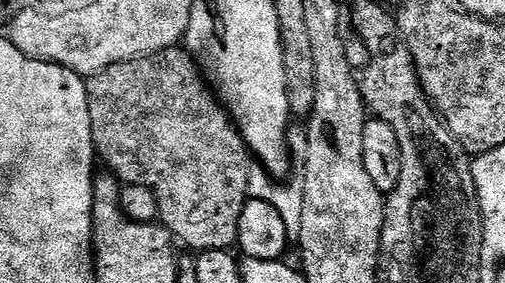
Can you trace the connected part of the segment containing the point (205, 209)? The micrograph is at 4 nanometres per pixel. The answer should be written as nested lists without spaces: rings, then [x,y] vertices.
[[[177,45],[143,58],[112,64],[112,68],[104,68],[104,72],[91,74],[86,78],[86,91],[88,92],[88,112],[92,116],[92,140],[94,141],[95,155],[100,159],[101,165],[103,162],[106,165],[103,167],[113,174],[119,183],[128,186],[143,186],[152,190],[152,196],[156,196],[161,225],[175,236],[181,236],[181,234],[228,234],[228,236],[234,236],[236,234],[240,225],[240,214],[248,199],[246,189],[248,188],[248,169],[252,166],[252,155],[242,135],[239,134],[238,127],[234,125],[230,115],[227,114],[225,106],[218,101],[189,50]]]

